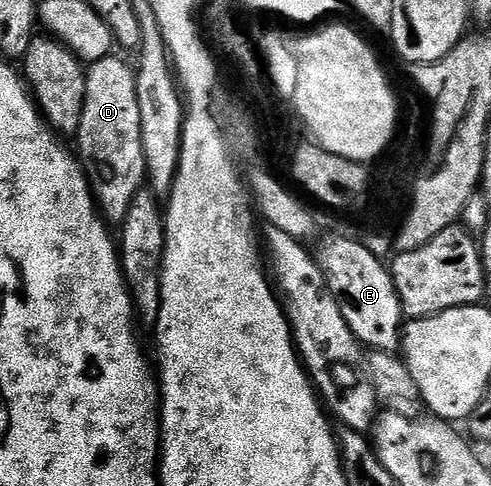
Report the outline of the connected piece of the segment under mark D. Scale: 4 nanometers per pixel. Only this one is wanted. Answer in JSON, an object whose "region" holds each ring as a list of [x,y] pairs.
{"region":[[[108,57],[86,68],[85,105],[81,113],[78,158],[87,176],[97,210],[111,225],[121,225],[129,213],[129,201],[144,190],[147,178],[142,152],[141,108],[138,104],[136,72],[116,57]]]}

